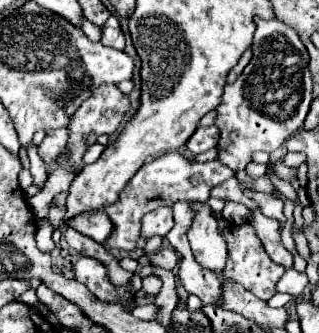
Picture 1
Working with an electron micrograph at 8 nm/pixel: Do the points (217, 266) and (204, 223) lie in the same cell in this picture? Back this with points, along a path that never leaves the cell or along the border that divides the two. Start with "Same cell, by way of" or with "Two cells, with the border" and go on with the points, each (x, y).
Same cell, by way of (204, 240)

